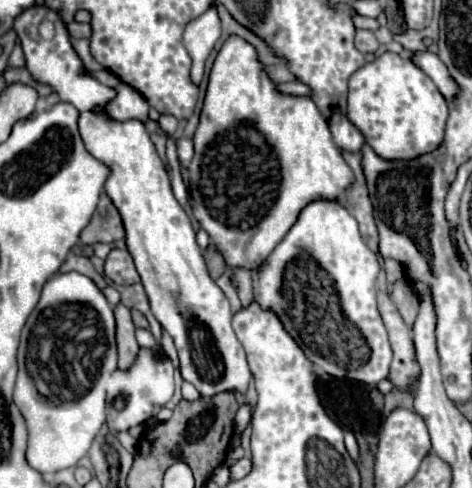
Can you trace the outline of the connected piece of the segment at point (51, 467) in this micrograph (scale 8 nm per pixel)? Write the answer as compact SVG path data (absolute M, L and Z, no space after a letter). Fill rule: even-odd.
M66 272L52 276L42 290L40 302L32 310L18 348L18 360L26 368L26 376L18 378L14 402L20 406L22 418L28 428L26 462L38 472L58 472L76 466L86 456L100 426L106 422L104 392L110 374L116 370L116 340L114 340L114 310L100 292L100 288L80 272ZM34 372L48 384L52 396L42 396L34 386Z

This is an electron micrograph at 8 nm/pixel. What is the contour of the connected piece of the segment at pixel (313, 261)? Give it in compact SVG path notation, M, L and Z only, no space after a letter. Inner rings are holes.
M316 200L310 202L298 222L290 228L284 240L274 248L266 262L252 272L254 280L254 300L268 310L274 310L292 338L300 344L304 354L324 372L336 378L350 378L364 384L376 384L388 376L392 362L392 350L388 344L386 328L376 308L376 276L378 276L378 258L364 244L358 222L346 210L342 202Z

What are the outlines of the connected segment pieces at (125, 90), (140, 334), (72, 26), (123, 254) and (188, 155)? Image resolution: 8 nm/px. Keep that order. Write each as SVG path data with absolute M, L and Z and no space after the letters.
M124 82L118 84L114 90L116 90L116 96L104 108L96 108L96 112L104 112L114 122L126 122L126 120L146 122L148 120L150 106L138 90L134 90Z
M138 328L136 330L136 340L138 340L138 344L142 348L150 348L150 350L156 350L158 354L164 354L162 348L160 348L160 344L154 340L154 336L148 330L144 330L144 328Z
M70 22L66 28L68 28L68 34L72 38L88 38L92 34L90 26L88 24L80 24L80 22Z
M114 248L110 250L106 262L104 262L104 274L114 282L114 284L136 284L140 282L140 276L134 268L132 256L128 250Z
M180 138L180 140L176 142L176 146L178 146L178 158L180 158L180 162L182 162L184 166L188 166L190 160L192 160L192 156L194 156L192 138Z

